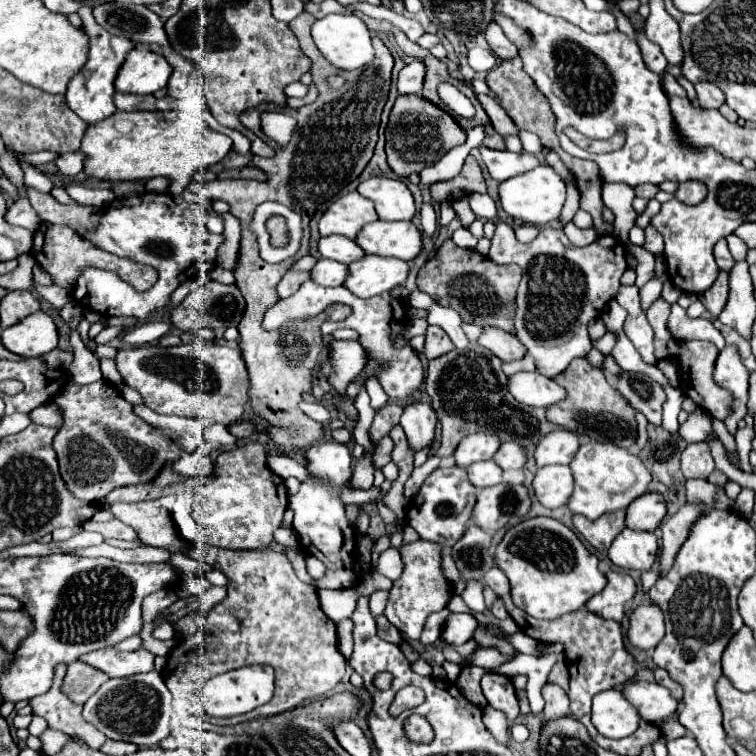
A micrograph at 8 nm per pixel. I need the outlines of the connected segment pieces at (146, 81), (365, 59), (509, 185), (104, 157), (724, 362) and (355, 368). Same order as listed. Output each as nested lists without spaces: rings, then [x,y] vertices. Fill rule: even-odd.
[[[132,48],[116,76],[116,90],[128,94],[154,94],[170,78],[170,64],[164,56],[146,48]]]
[[[328,14],[316,20],[312,24],[312,38],[314,38],[316,48],[322,52],[322,56],[328,62],[332,62],[336,68],[342,68],[342,70],[360,68],[374,58],[370,32],[356,14]]]
[[[540,164],[534,170],[530,170],[528,174],[518,174],[514,178],[500,182],[498,196],[500,196],[502,208],[508,216],[542,226],[560,216],[560,210],[562,210],[564,198],[566,198],[566,184],[548,164]]]
[[[126,112],[112,114],[104,122],[88,124],[80,152],[84,158],[84,174],[98,180],[122,182],[122,180],[148,180],[156,176],[182,176],[192,178],[198,170],[220,162],[232,150],[232,140],[220,132],[208,128],[202,118],[192,118],[184,112]]]
[[[726,344],[716,360],[716,370],[714,370],[714,380],[730,390],[734,394],[734,404],[732,404],[732,416],[726,418],[730,424],[726,424],[728,432],[734,436],[738,430],[738,422],[746,416],[746,402],[748,402],[748,370],[744,368],[738,348],[734,344]]]
[[[332,340],[328,344],[328,348],[330,348],[328,364],[330,364],[332,372],[326,378],[326,382],[334,388],[336,394],[344,396],[348,382],[354,380],[360,374],[360,370],[364,368],[366,352],[358,340],[346,340],[346,342]]]

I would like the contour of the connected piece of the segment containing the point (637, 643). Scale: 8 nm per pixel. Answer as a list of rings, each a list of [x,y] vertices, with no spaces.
[[[642,604],[630,616],[628,642],[640,650],[652,650],[664,636],[664,616],[658,606]]]

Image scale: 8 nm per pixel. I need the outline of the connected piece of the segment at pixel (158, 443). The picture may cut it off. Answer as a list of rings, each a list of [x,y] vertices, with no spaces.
[[[108,380],[86,386],[66,382],[52,400],[64,408],[64,426],[54,436],[60,476],[68,490],[84,502],[100,502],[116,486],[146,484],[160,472],[164,462],[180,456],[170,450],[170,438],[142,422],[132,412],[130,402],[120,398],[120,392]]]

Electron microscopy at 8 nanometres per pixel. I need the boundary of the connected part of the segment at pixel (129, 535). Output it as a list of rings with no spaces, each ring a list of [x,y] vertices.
[[[114,518],[114,520],[110,520],[110,522],[102,522],[102,524],[94,524],[94,522],[90,522],[104,538],[118,538],[118,540],[138,540],[138,536],[136,536],[136,532],[130,528],[130,526],[126,526],[124,522],[120,522],[118,518]]]

